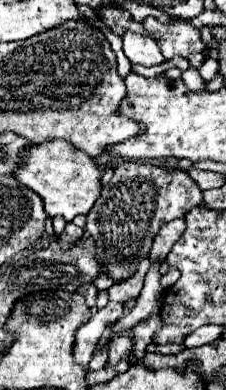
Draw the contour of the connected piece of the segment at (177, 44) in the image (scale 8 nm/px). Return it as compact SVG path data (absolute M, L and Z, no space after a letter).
M148 17L144 21L144 27L150 33L160 33L158 45L160 45L162 55L166 57L166 61L170 61L176 55L188 57L194 51L202 53L206 49L206 43L200 37L200 29L196 29L194 25L190 25L184 19L162 23L162 21L154 19L154 17Z

